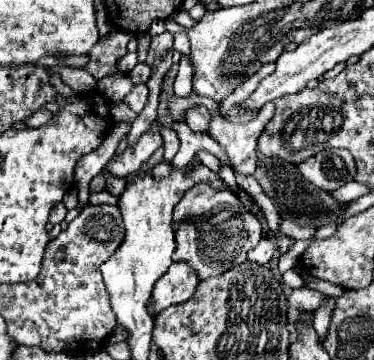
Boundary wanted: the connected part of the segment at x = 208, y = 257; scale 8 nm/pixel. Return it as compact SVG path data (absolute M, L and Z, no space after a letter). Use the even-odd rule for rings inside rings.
M209 183L193 185L175 205L173 231L177 241L173 261L187 261L199 273L199 279L221 275L229 267L243 263L247 251L259 243L263 233L259 217L247 211L233 191L221 191Z

